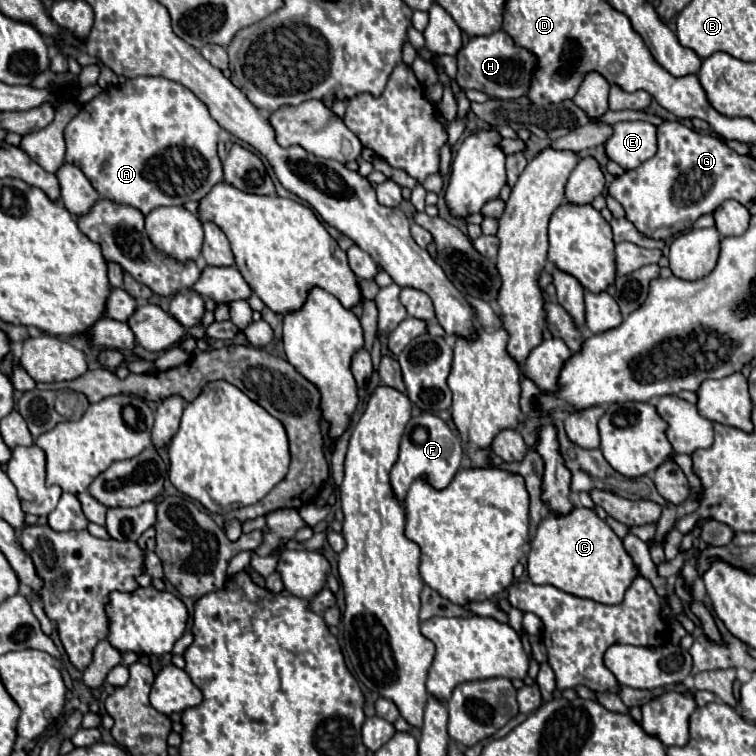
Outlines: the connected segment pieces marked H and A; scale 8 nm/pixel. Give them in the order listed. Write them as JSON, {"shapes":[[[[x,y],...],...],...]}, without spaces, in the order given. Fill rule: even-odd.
{"shapes":[[[[496,31],[492,35],[472,37],[466,47],[458,51],[458,75],[456,81],[462,89],[484,91],[492,99],[516,99],[526,95],[536,57],[522,47],[516,47],[508,33]]],[[[136,77],[124,85],[104,89],[66,125],[66,161],[82,169],[102,199],[136,207],[142,215],[148,215],[162,205],[200,201],[224,179],[216,151],[218,133],[220,125],[210,117],[208,107],[184,85],[164,77]]]]}

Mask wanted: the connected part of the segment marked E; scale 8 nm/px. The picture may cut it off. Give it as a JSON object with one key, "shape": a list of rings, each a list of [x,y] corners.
{"shape":[[[620,121],[612,125],[612,135],[608,137],[608,141],[604,143],[606,147],[606,155],[616,161],[620,167],[624,169],[634,169],[640,163],[652,159],[656,155],[656,127],[652,123],[644,123],[644,121]]]}

